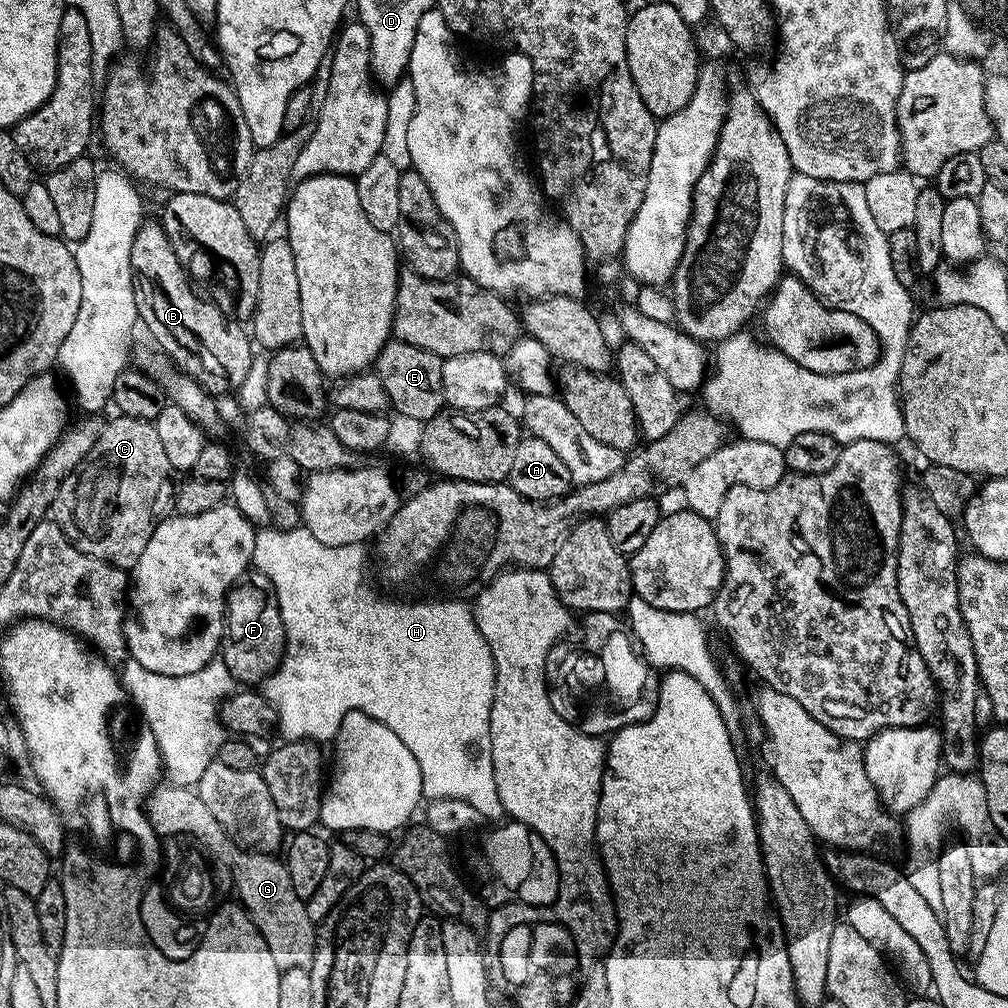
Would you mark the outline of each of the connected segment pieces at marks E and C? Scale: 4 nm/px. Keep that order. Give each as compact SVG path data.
M389 339L376 356L374 371L382 378L382 386L386 386L389 405L397 408L408 420L426 422L434 418L445 407L442 390L442 366L444 360L438 354L430 354L430 350L422 350L418 346L410 346L410 342Z
M123 414L113 417L112 421L109 419L105 423L98 442L94 442L90 449L90 454L86 454L86 458L82 458L80 465L62 482L56 495L54 519L78 551L113 564L115 568L131 570L138 558L142 558L142 550L146 550L146 542L150 542L156 527L169 519L174 508L177 485L174 480L172 484L174 469L170 466L170 458L166 458L161 440L158 439L155 423Z

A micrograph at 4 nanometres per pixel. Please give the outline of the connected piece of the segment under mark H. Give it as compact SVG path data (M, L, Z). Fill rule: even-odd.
M264 526L256 533L252 564L269 580L267 583L278 602L284 623L284 657L280 659L279 668L262 684L264 697L276 710L278 732L284 735L285 741L331 741L335 737L336 731L342 726L342 718L346 718L346 714L365 712L370 718L390 726L390 730L394 730L394 734L398 734L398 738L402 738L402 742L406 742L410 754L414 754L414 758L418 758L418 770L422 774L422 790L428 800L462 798L466 802L470 802L470 806L474 806L474 810L478 810L478 814L482 814L485 821L503 821L506 813L502 806L502 798L498 798L498 786L494 782L492 747L490 746L490 706L496 689L496 663L486 638L482 638L482 634L478 630L473 609L467 603L447 598L428 602L432 604L403 604L400 600L387 600L386 597L379 596L372 589L371 582L368 581L368 556L364 550L366 550L364 544L325 546L303 526L289 532L283 532L280 528Z

